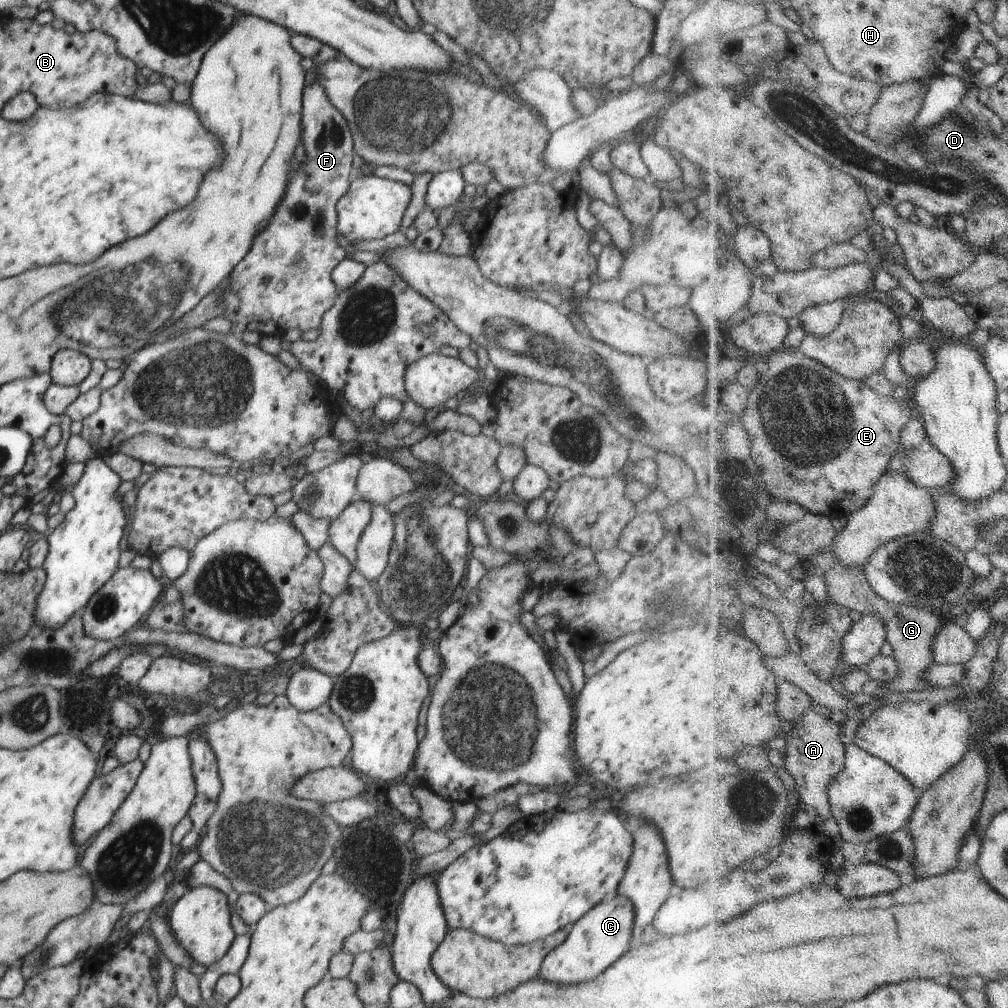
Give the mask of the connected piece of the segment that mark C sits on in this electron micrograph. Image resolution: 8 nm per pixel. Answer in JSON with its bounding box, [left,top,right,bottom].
[540,895,635,984]

